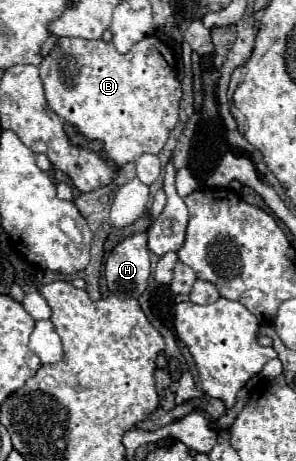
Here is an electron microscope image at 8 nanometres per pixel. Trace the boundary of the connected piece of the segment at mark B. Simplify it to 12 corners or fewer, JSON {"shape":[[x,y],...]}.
{"shape":[[60,37],[48,107],[118,167],[178,123],[176,57]]}

